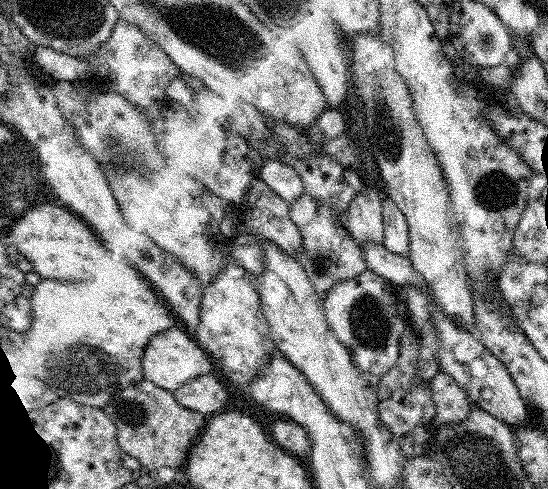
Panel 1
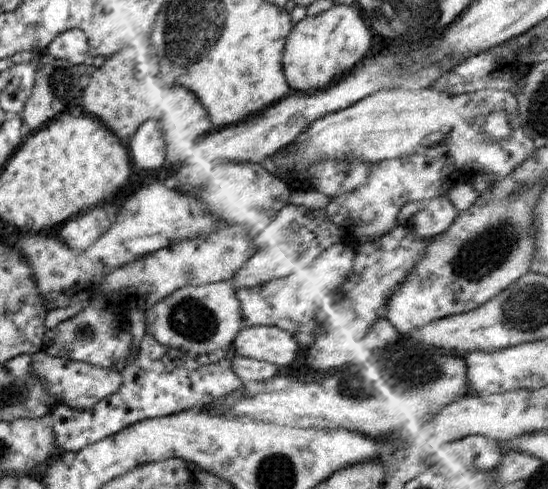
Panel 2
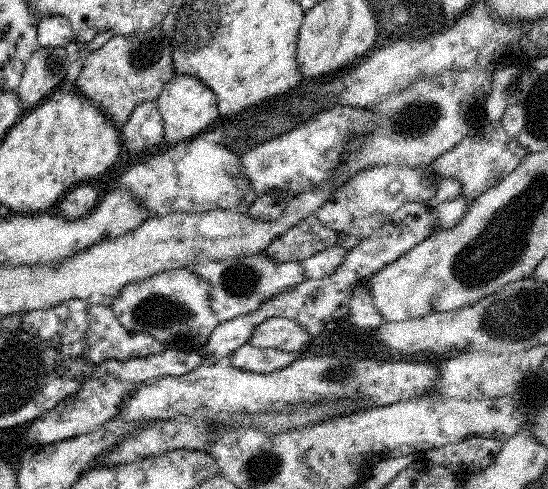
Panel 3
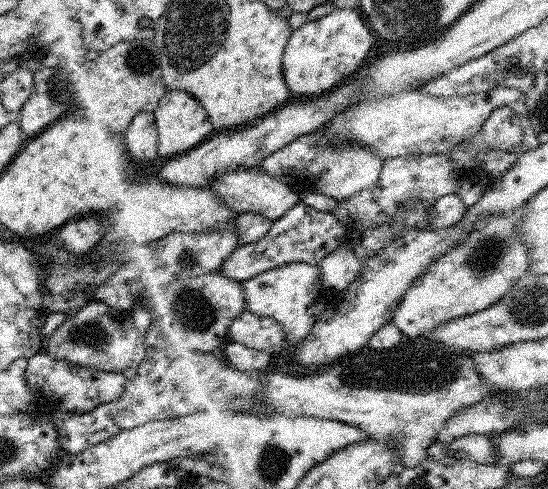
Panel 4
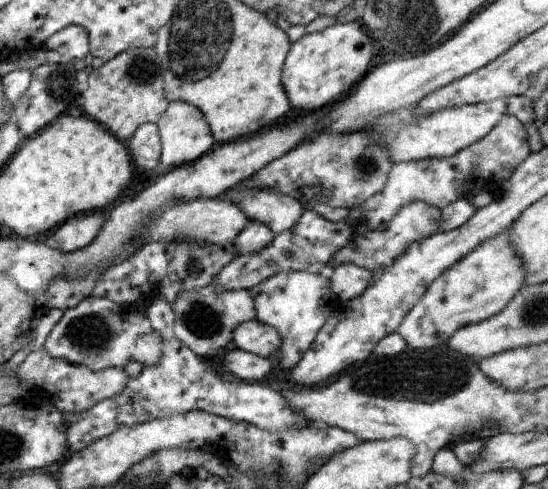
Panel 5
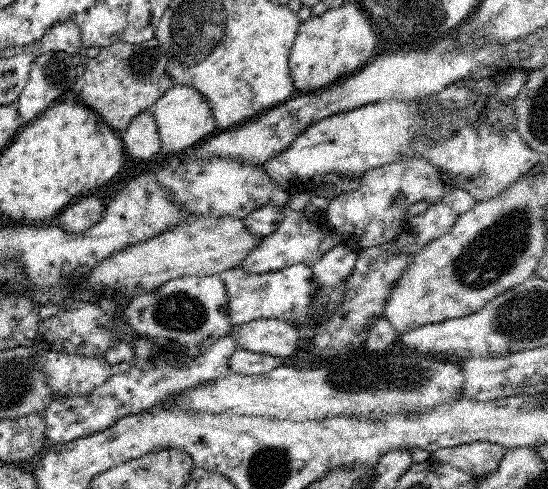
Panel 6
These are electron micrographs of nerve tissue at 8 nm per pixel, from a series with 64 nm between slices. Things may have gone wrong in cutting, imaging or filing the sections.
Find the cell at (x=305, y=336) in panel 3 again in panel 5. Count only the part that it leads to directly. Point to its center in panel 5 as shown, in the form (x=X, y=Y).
(x=254, y=337)

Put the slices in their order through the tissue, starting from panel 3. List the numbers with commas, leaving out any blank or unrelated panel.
3, 1, 6, 2, 4, 5

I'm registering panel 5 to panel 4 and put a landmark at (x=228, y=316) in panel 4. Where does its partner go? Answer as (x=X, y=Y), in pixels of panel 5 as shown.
(x=230, y=322)

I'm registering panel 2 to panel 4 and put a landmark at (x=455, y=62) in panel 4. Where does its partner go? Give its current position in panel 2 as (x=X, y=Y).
(x=453, y=62)

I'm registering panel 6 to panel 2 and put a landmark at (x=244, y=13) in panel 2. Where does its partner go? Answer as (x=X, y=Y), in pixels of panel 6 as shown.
(x=248, y=19)

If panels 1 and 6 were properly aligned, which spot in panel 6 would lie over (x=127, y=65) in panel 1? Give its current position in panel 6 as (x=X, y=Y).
(x=488, y=152)

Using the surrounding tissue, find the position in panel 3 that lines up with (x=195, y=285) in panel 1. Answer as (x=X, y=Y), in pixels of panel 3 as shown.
(x=251, y=153)

